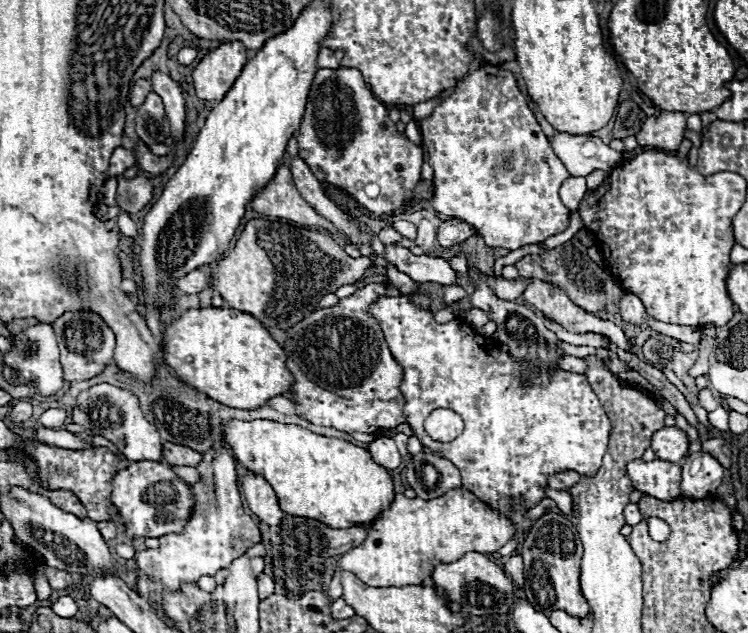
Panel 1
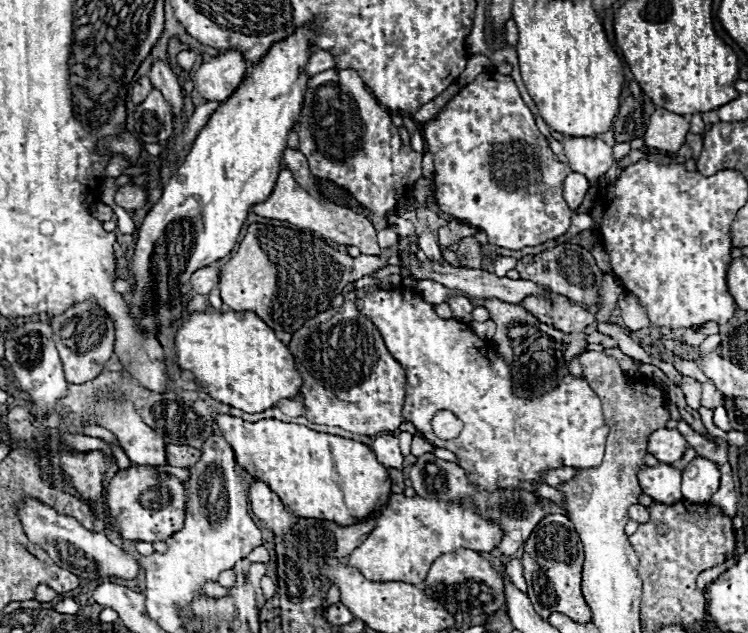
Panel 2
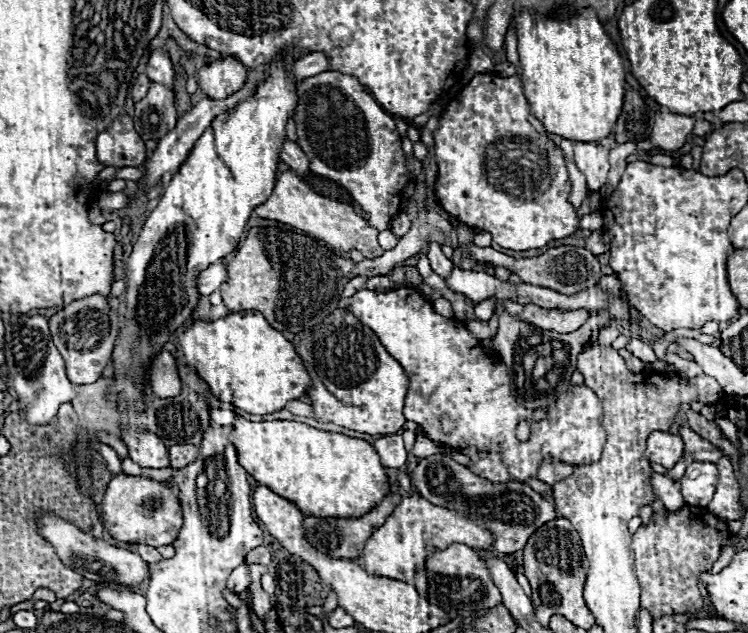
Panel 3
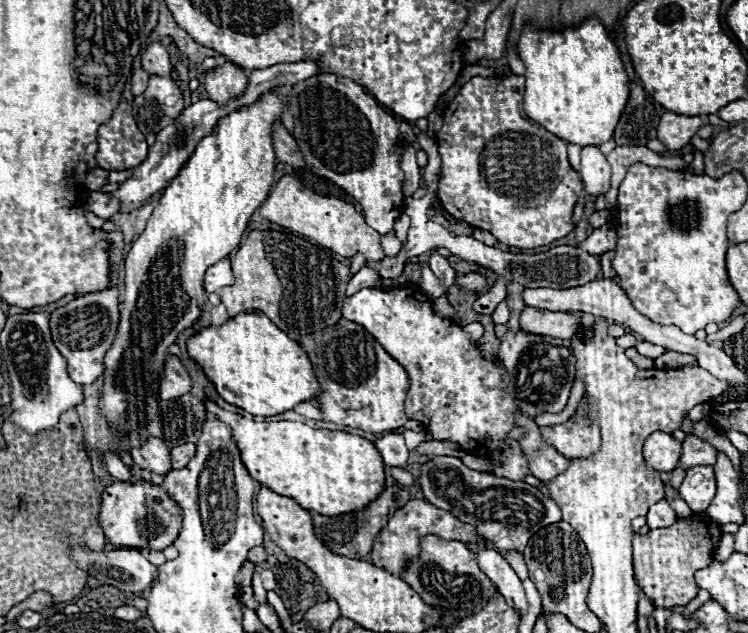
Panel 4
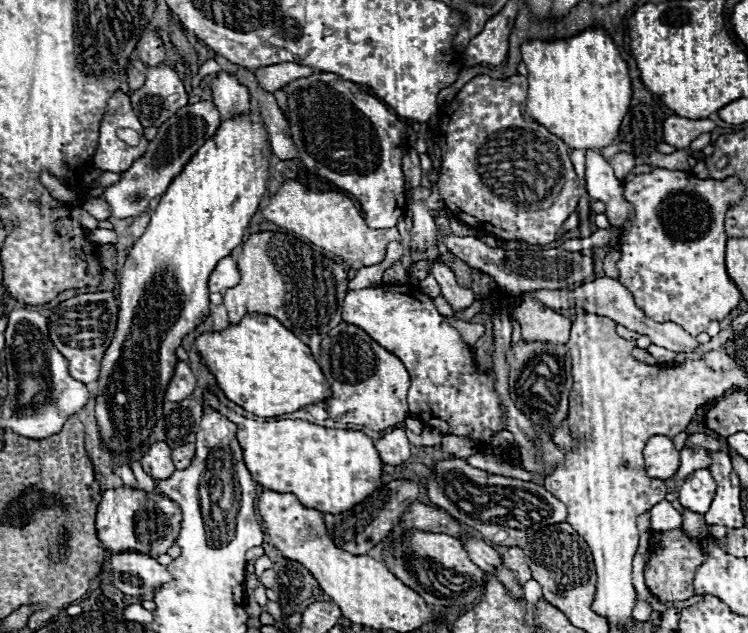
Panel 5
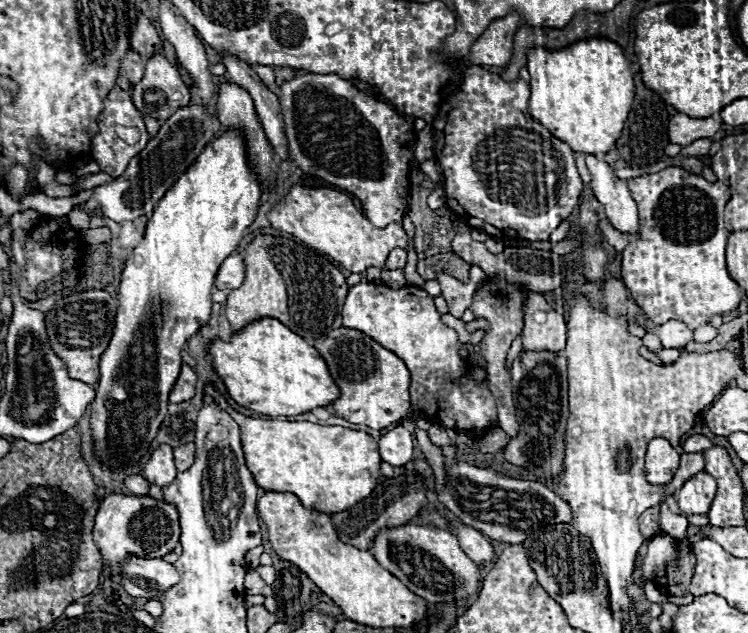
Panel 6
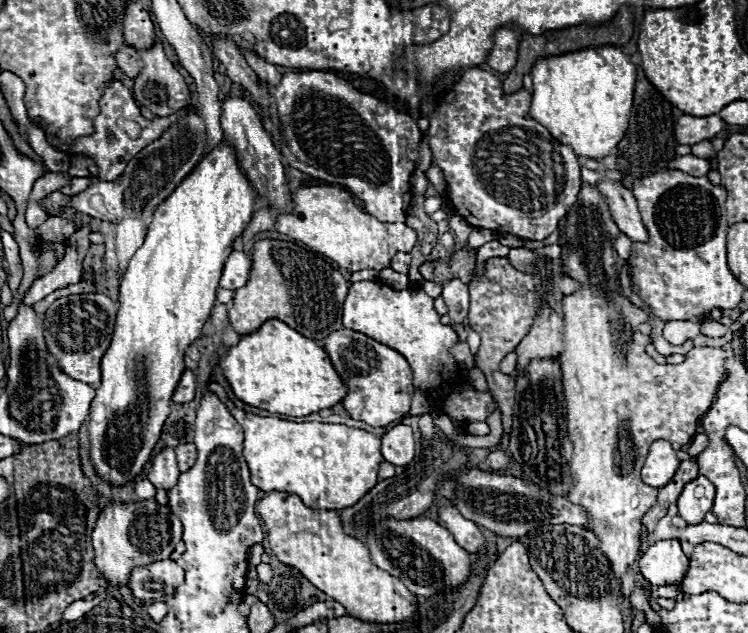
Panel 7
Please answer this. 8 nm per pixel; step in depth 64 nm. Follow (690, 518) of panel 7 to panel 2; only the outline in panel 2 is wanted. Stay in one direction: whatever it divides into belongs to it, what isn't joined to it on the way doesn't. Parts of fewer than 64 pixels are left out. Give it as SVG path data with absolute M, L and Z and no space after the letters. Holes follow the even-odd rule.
M694 458L682 470L682 496L684 500L694 504L706 504L716 492L718 482L720 482L718 464L704 458Z

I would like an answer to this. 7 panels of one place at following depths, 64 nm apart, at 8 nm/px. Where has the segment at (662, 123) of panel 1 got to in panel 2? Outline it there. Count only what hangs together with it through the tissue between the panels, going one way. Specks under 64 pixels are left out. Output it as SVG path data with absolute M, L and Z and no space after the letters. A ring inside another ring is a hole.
M658 108L650 118L644 142L648 148L656 148L662 152L678 152L678 148L684 144L688 128L690 128L688 116L680 116L664 108Z

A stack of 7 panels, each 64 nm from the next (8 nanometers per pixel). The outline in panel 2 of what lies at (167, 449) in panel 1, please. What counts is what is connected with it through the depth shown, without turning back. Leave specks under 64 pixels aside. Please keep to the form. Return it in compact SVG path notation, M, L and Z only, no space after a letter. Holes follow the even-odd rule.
M168 444L166 454L168 454L168 464L178 466L178 468L188 468L188 466L196 464L196 460L200 460L200 450L192 448L192 446Z

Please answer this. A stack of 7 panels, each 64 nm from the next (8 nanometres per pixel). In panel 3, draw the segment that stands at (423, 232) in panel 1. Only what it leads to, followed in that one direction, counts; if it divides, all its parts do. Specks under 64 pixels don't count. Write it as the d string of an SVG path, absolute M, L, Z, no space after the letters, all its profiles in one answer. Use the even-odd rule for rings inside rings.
M430 244L430 246L428 246L428 260L430 260L430 264L432 264L432 270L434 270L438 276L442 276L442 278L448 278L450 272L454 270L452 262L442 254L442 250L440 250L438 244Z

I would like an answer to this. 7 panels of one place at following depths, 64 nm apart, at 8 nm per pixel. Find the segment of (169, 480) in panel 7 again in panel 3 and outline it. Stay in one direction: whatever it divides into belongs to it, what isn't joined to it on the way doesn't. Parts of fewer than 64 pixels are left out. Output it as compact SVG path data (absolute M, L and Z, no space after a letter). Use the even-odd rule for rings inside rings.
M126 428L124 442L128 446L130 458L144 466L144 468L168 468L170 458L164 442L158 436L152 436L152 432L140 430L134 432L132 428Z

